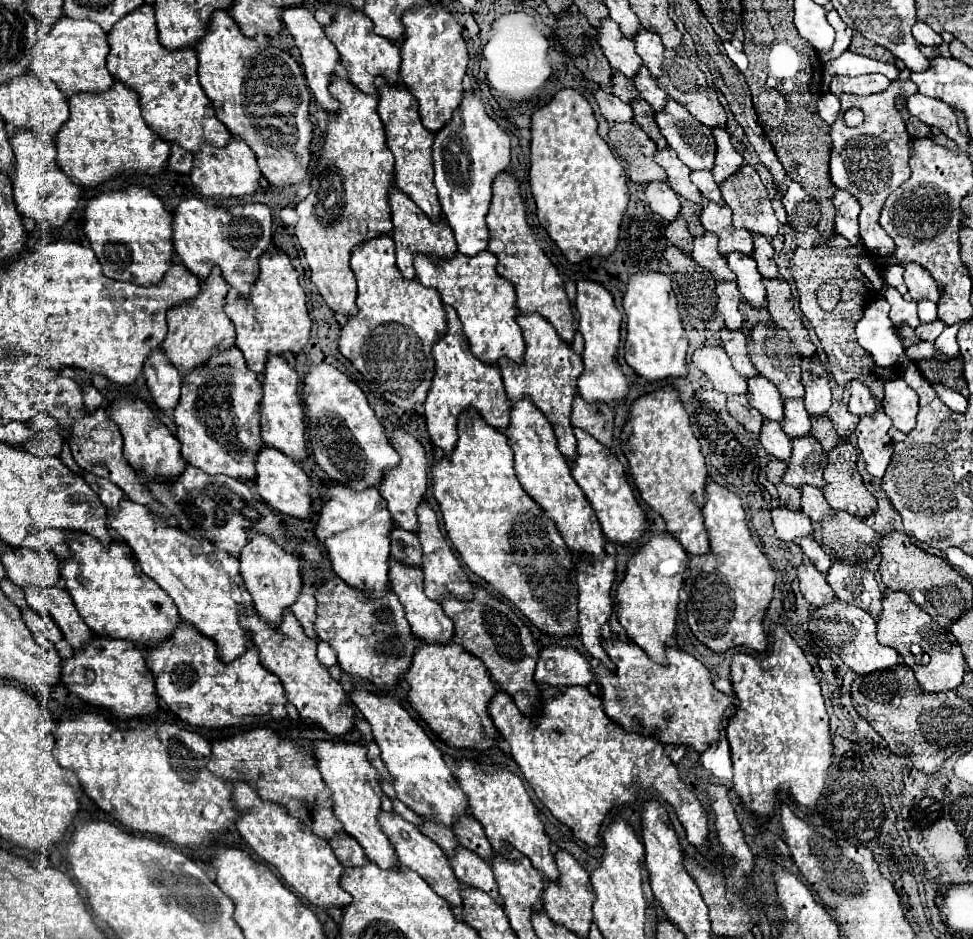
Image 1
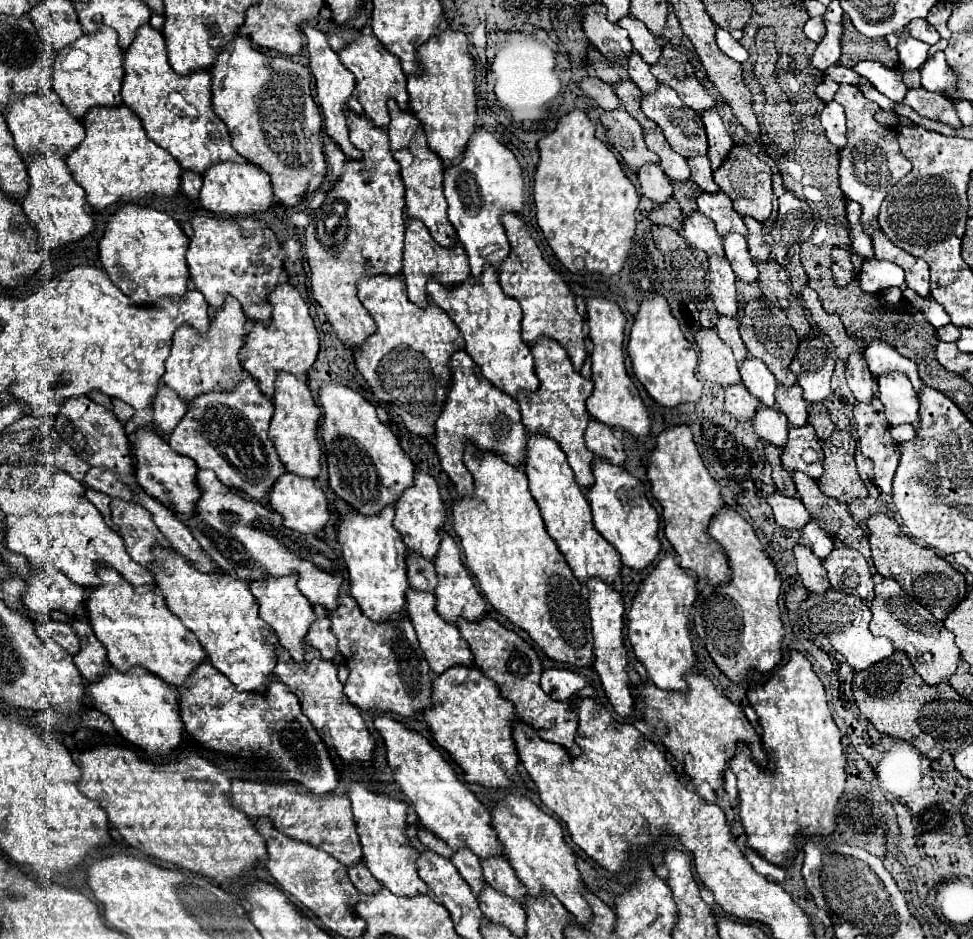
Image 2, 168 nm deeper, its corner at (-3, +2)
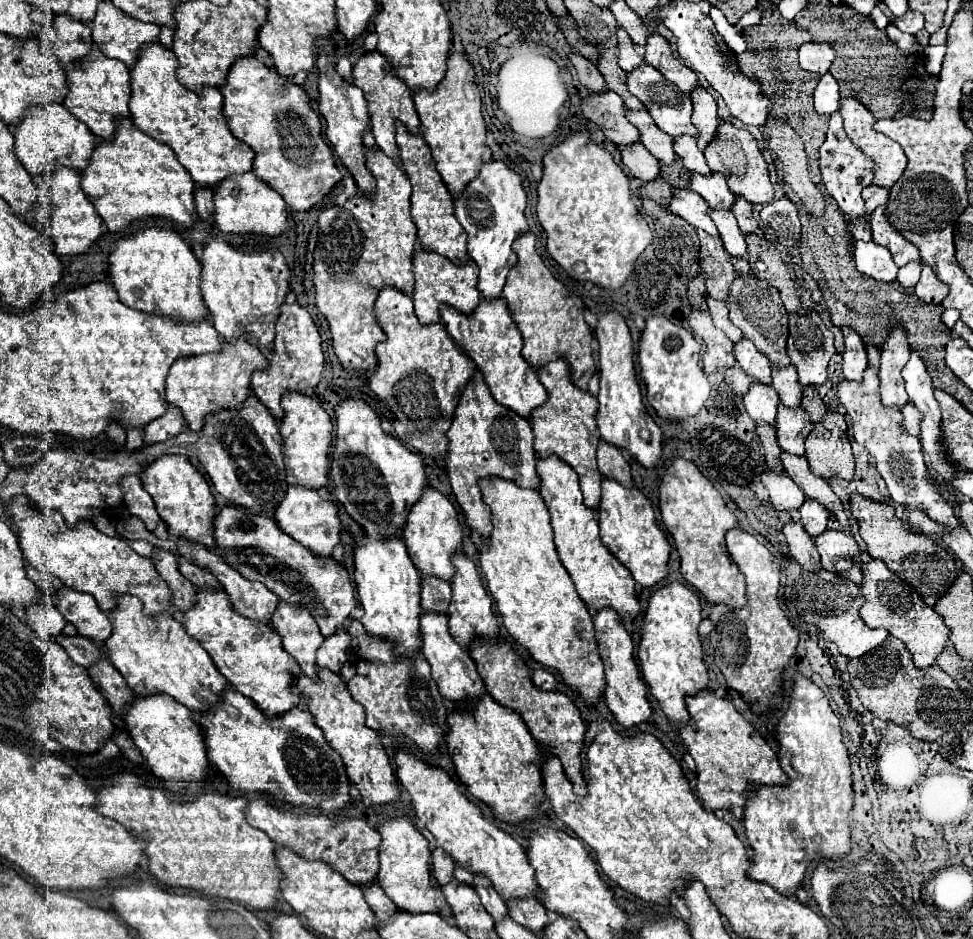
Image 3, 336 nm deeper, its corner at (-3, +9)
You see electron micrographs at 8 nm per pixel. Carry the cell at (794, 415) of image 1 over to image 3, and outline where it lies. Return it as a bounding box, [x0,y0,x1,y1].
[772,365,802,407]

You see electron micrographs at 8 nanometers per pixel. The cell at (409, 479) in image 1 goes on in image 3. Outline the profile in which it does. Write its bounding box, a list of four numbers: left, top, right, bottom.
[402,487,462,581]

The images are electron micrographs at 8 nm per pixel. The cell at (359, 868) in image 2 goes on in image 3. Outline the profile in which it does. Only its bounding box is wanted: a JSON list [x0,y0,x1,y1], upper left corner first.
[360,881,396,923]

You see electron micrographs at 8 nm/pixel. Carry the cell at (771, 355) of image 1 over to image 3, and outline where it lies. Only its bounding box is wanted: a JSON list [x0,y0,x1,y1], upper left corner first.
[726,275,790,365]

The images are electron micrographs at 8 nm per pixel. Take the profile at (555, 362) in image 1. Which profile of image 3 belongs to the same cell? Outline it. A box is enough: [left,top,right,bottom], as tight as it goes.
[530,359,602,509]

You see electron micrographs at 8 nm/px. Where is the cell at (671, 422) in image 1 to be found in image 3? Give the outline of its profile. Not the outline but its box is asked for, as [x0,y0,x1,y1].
[660,457,746,609]

